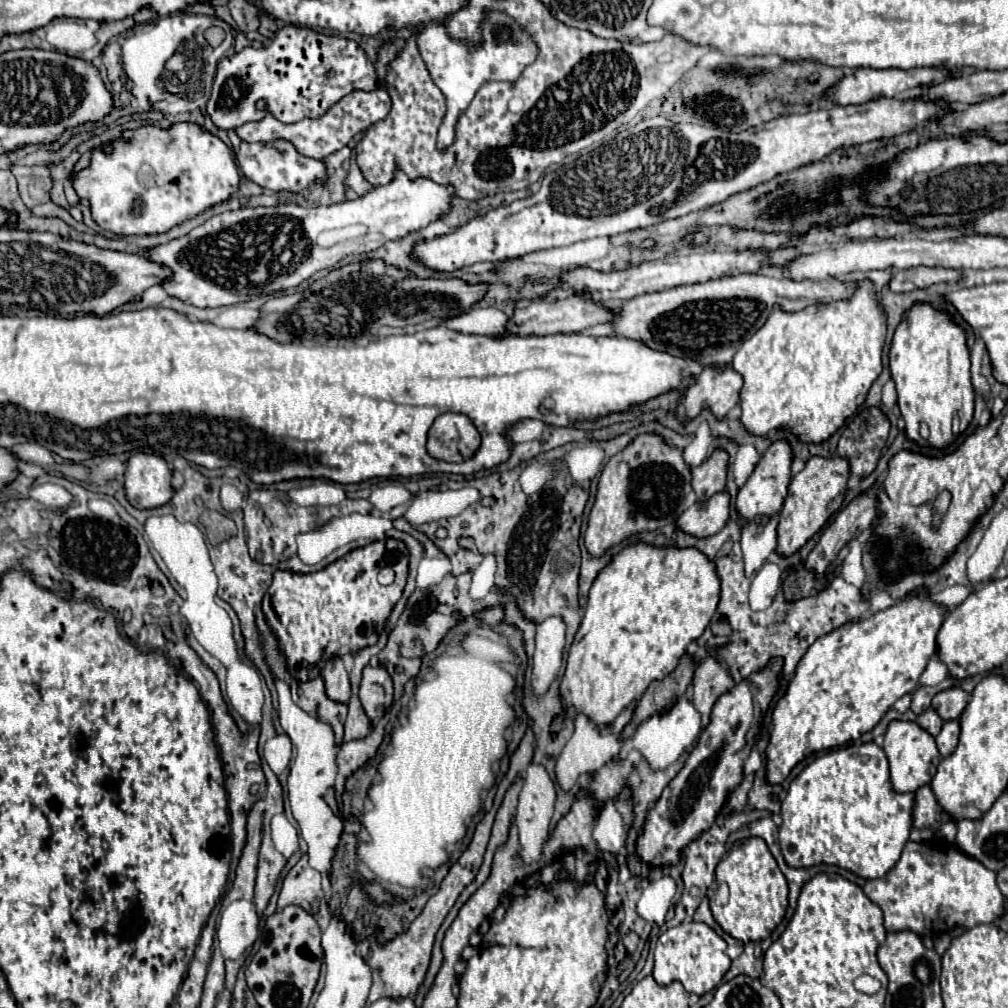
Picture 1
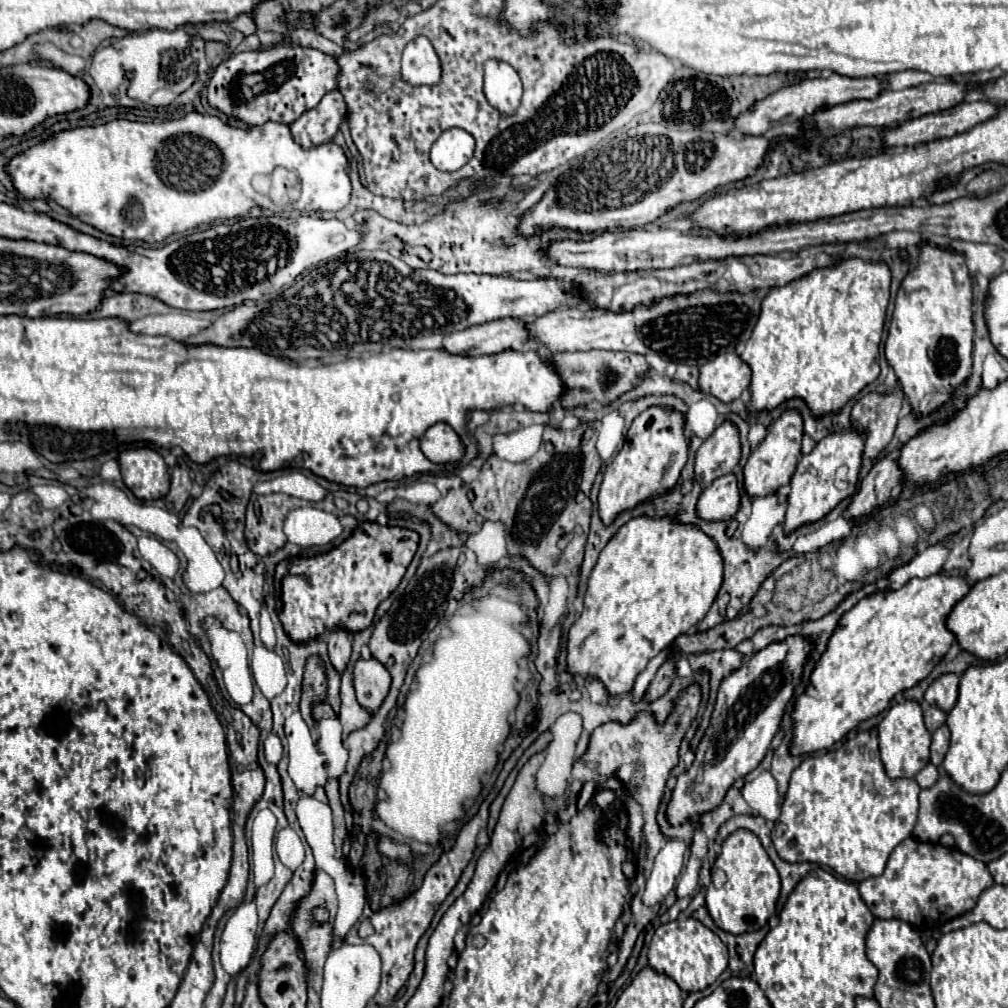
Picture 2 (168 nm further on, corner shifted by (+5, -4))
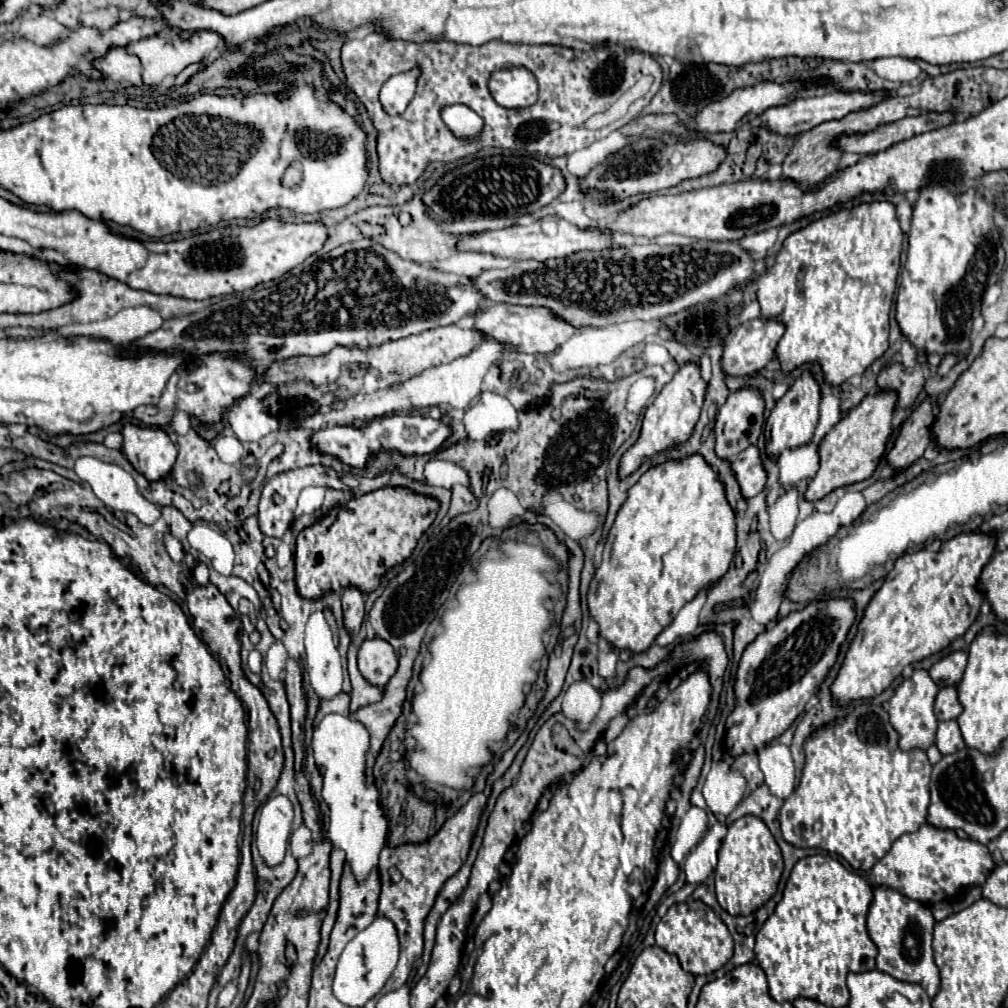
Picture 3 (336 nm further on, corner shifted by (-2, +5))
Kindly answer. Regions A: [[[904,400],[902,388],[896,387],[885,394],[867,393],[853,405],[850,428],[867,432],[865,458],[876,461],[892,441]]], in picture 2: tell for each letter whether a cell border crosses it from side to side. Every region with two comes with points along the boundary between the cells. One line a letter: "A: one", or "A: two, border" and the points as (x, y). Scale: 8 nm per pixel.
A: one

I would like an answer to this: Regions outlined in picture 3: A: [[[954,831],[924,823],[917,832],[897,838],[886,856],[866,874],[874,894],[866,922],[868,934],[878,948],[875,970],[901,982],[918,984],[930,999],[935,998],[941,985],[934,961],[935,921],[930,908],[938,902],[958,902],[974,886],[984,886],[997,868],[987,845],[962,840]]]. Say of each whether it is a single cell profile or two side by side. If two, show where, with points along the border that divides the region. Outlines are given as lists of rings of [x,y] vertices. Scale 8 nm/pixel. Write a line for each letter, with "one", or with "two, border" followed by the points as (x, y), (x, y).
A: two, border (873, 889), (881, 886), (895, 889), (906, 897), (916, 899), (929, 908)

